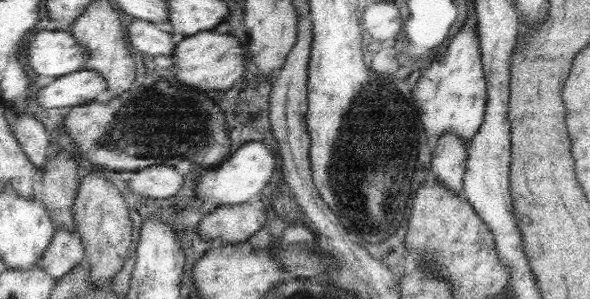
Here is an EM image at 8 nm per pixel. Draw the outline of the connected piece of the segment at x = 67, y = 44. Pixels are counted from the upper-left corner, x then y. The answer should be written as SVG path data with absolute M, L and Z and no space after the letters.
M38 30L24 47L26 65L42 77L60 76L82 69L87 51L69 34L68 30Z

